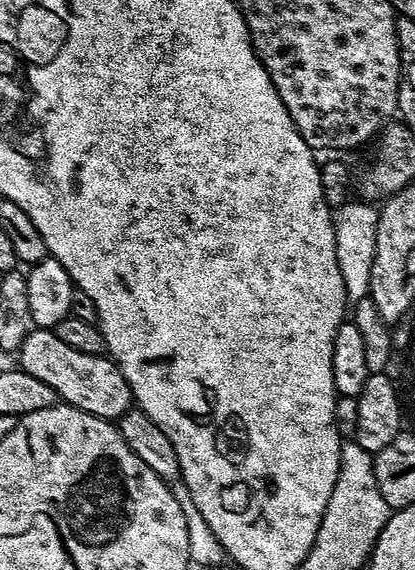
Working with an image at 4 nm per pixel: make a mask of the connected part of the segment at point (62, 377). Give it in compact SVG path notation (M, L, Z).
M34 328L22 341L19 366L31 376L49 384L64 405L74 406L100 418L117 420L134 405L133 394L116 362L101 354L88 354L64 342L52 329Z

